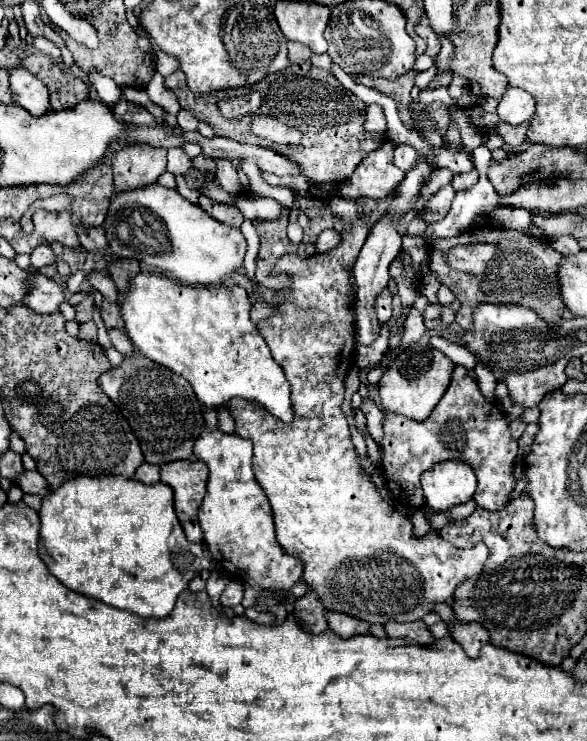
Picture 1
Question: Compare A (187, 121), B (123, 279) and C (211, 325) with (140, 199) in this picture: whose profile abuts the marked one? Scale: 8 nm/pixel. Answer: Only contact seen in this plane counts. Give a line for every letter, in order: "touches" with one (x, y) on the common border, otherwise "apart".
A: apart
B: touches (126, 258)
C: touches (186, 283)

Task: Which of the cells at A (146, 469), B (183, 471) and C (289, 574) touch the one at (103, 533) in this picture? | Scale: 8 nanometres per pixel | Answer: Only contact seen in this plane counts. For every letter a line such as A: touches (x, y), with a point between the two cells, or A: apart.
A: touches (146, 483)
B: touches (177, 514)
C: touches (208, 553)

